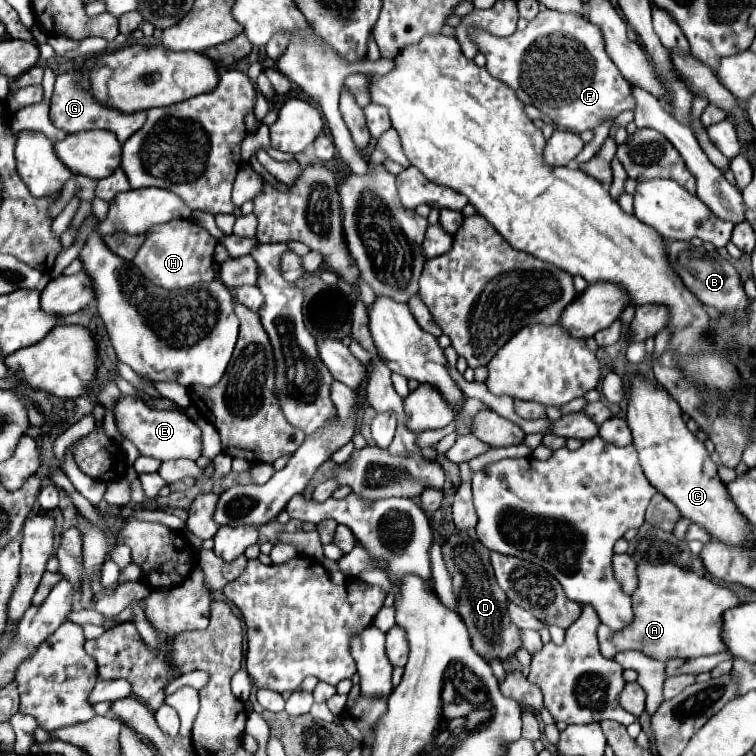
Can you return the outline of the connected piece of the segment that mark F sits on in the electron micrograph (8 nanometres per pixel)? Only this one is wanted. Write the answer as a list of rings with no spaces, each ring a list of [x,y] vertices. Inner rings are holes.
[[[543,9],[533,21],[529,21],[529,25],[523,31],[515,31],[509,37],[495,37],[487,35],[485,31],[471,31],[471,39],[475,39],[479,53],[487,57],[487,71],[495,79],[507,83],[525,105],[539,107],[543,115],[551,119],[559,129],[581,133],[585,129],[595,129],[607,119],[615,119],[623,111],[635,109],[631,85],[623,79],[615,63],[611,63],[611,57],[605,51],[603,33],[583,15]]]

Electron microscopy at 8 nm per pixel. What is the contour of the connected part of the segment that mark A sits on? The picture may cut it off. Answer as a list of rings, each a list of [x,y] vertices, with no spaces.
[[[643,563],[637,567],[637,579],[639,587],[631,595],[635,619],[623,627],[623,631],[613,633],[607,625],[599,625],[597,629],[601,653],[605,657],[615,657],[619,651],[635,649],[647,657],[667,663],[669,659],[693,659],[727,651],[721,637],[723,613],[741,605],[737,591],[673,563]]]

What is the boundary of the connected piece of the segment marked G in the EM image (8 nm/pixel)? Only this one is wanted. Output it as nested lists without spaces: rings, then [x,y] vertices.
[[[65,71],[57,75],[55,81],[55,97],[51,97],[51,121],[55,127],[67,131],[67,133],[79,133],[79,131],[89,131],[89,129],[107,129],[117,135],[121,143],[125,143],[135,131],[143,127],[147,121],[147,111],[139,113],[123,113],[115,107],[109,107],[105,103],[99,103],[91,93],[89,93],[89,79],[83,75],[83,71]]]

